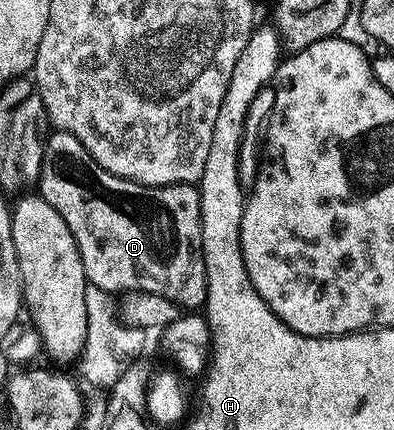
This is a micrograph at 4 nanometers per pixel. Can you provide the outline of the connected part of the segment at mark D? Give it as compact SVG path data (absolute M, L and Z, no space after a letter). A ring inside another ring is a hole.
M53 131L45 143L39 195L71 227L88 284L114 295L163 295L185 311L204 306L207 279L201 242L201 195L194 186L140 185L111 175L91 159L87 147L75 135Z

